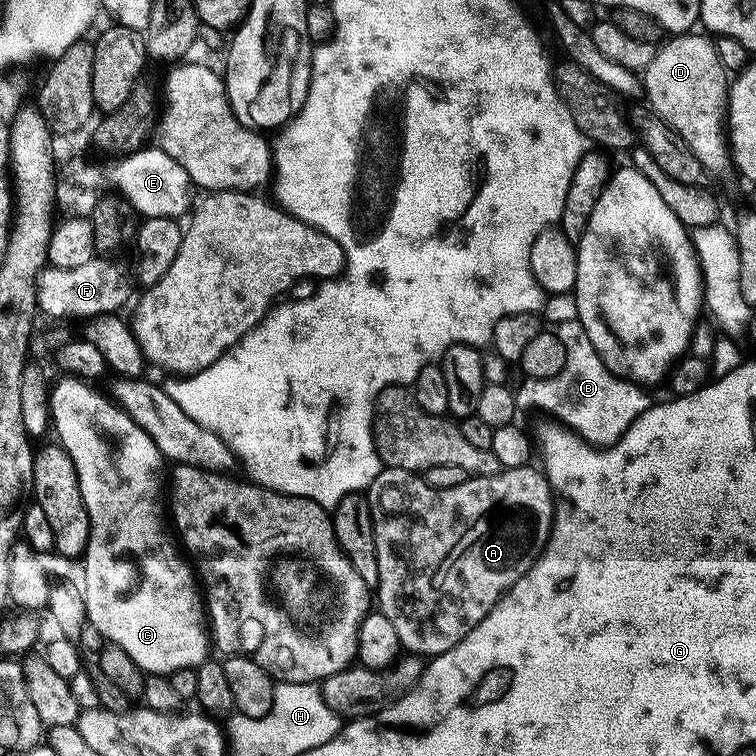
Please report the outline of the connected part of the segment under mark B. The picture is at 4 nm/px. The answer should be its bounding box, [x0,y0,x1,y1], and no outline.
[515,320,654,448]

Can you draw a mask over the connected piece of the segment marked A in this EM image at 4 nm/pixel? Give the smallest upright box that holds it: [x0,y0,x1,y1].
[366,466,554,658]

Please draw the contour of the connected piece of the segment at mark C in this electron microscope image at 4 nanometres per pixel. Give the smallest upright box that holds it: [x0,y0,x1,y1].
[50,374,210,674]

